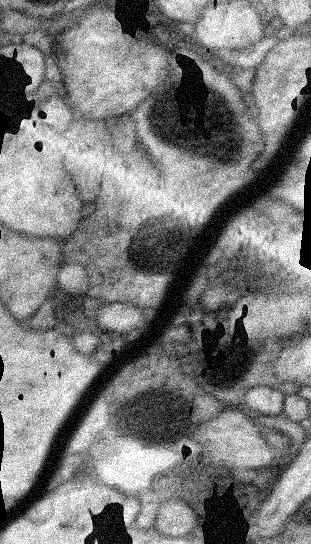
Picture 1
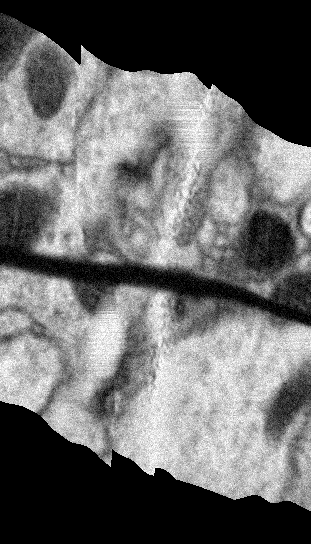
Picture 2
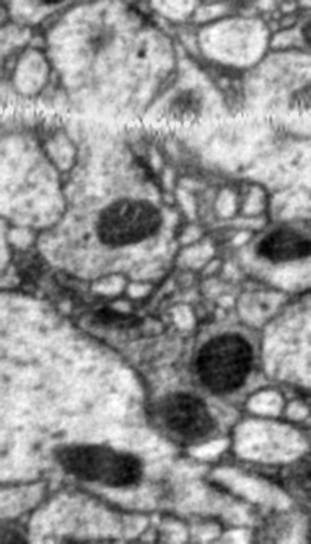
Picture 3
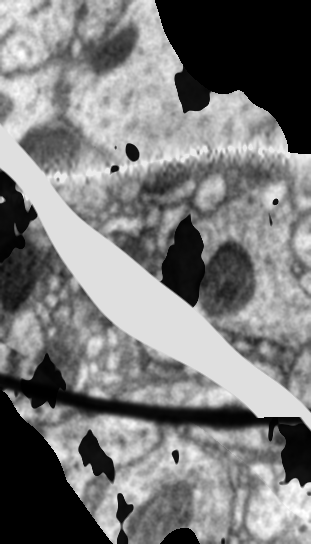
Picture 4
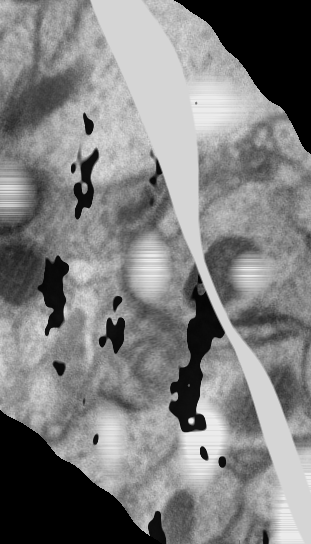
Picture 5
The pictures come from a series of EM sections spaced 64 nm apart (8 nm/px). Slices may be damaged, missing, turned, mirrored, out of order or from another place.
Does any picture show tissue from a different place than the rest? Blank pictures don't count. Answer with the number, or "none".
none

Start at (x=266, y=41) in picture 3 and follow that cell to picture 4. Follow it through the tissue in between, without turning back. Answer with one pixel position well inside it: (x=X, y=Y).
(x=266, y=512)

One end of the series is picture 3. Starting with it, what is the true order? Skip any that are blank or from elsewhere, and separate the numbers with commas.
3, 5, 2, 4, 1

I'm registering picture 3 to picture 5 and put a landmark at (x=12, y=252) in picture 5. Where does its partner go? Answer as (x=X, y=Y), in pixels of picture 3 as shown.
(x=213, y=383)

